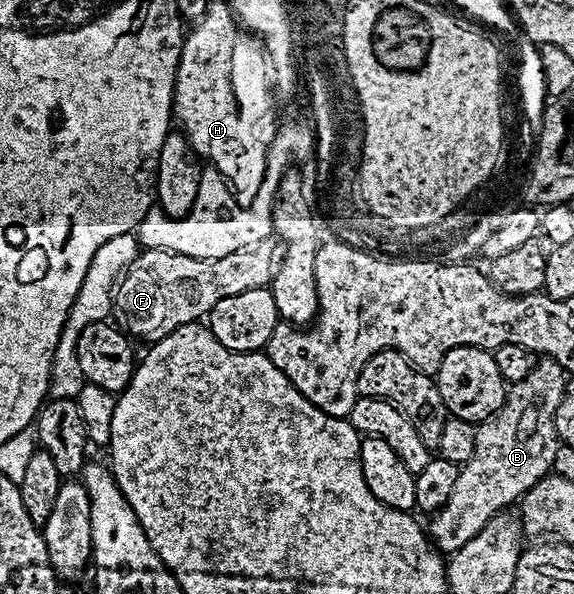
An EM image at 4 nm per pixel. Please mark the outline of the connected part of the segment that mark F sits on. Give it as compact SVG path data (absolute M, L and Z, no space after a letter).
M261 245L250 247L248 250L237 250L223 258L193 258L167 250L143 249L132 260L132 264L126 267L115 291L114 304L112 307L112 318L115 323L127 335L138 338L164 338L174 329L182 325L197 323L205 319L212 308L220 300L228 296L240 296L240 292L248 292L260 285L258 278L265 279L268 274L268 267L271 265L270 254Z

